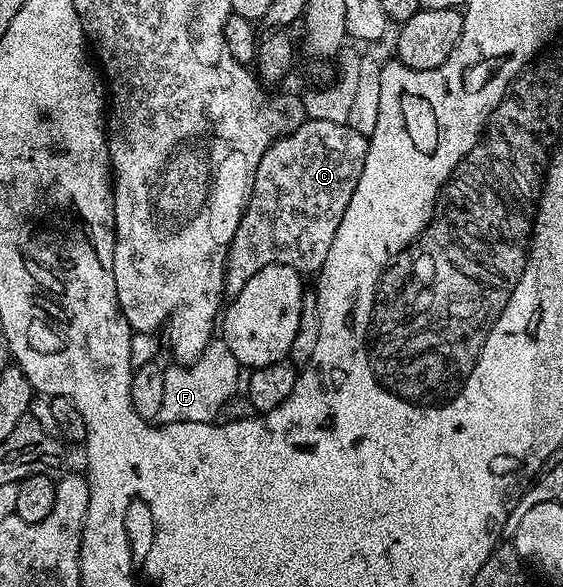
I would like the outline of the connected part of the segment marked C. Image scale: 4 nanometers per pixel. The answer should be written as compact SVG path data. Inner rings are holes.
M310 118L294 131L273 140L255 169L249 202L245 204L239 229L235 229L235 237L229 243L225 259L225 291L230 296L237 295L259 269L272 263L287 265L302 273L320 272L331 250L331 241L335 241L339 221L343 221L343 213L347 213L347 205L351 205L351 193L355 193L355 185L359 185L368 148L368 138L347 123L335 124Z

